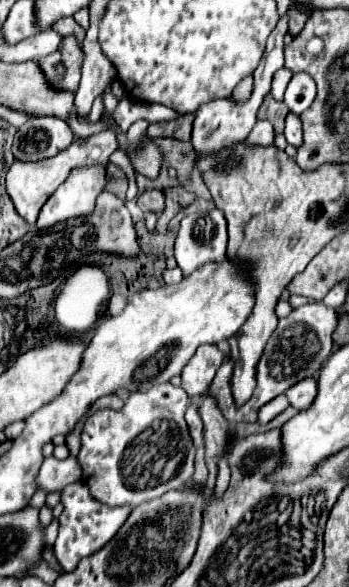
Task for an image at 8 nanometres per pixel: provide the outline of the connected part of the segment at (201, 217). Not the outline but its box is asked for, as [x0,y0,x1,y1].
[175,207,227,277]

